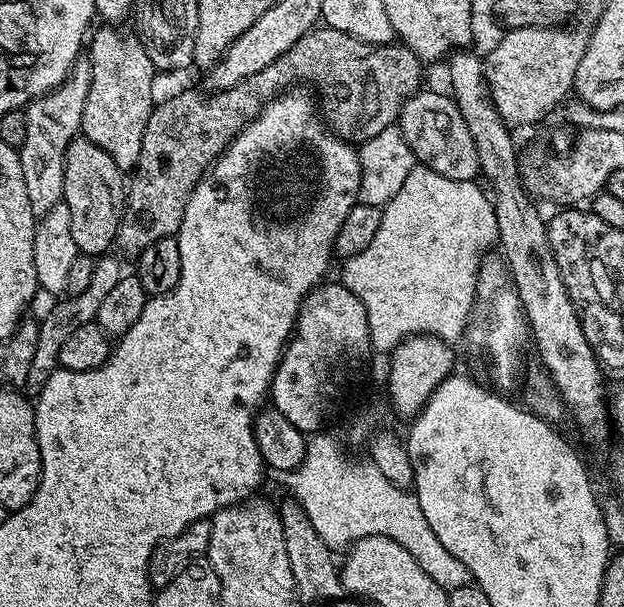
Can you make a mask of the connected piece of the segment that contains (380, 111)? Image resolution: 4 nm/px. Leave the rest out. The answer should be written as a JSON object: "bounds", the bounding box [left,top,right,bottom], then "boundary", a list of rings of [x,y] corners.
{"bounds":[118,24,424,256],"boundary":[[[323,24],[301,36],[301,40],[293,44],[293,48],[282,53],[268,67],[261,68],[261,71],[255,72],[253,76],[243,78],[233,88],[207,93],[208,95],[199,90],[183,90],[164,103],[158,103],[150,114],[149,123],[145,126],[144,140],[141,140],[141,156],[129,178],[127,203],[119,225],[118,249],[123,249],[131,256],[138,256],[157,240],[178,235],[189,198],[193,196],[203,175],[210,170],[215,159],[222,154],[232,139],[263,110],[264,104],[283,90],[295,83],[310,84],[316,91],[319,89],[323,93],[321,110],[331,129],[340,138],[345,138],[352,144],[362,144],[377,136],[377,132],[385,132],[385,128],[398,123],[401,108],[414,96],[415,91],[420,89],[422,82],[419,81],[423,78],[423,70],[424,63],[419,61],[419,57],[408,46],[369,44]]]}

